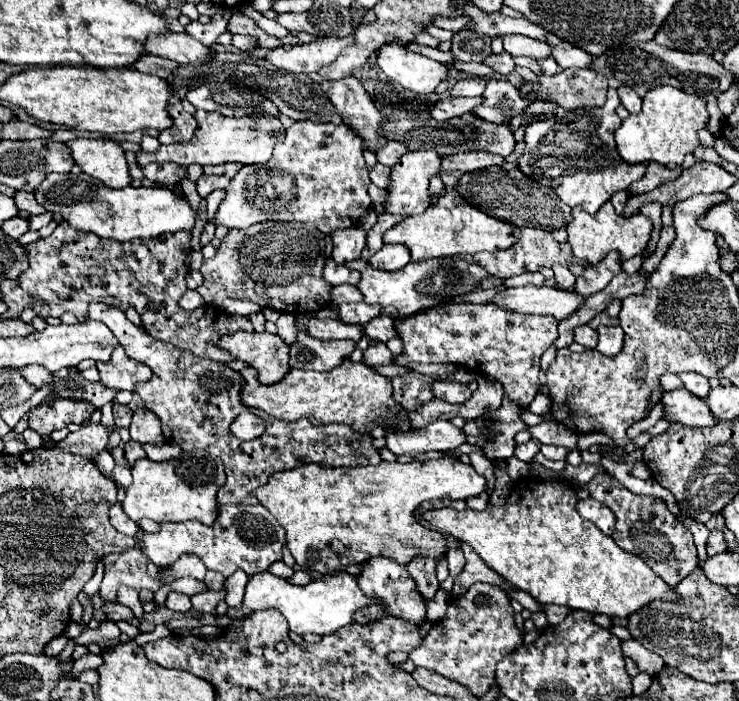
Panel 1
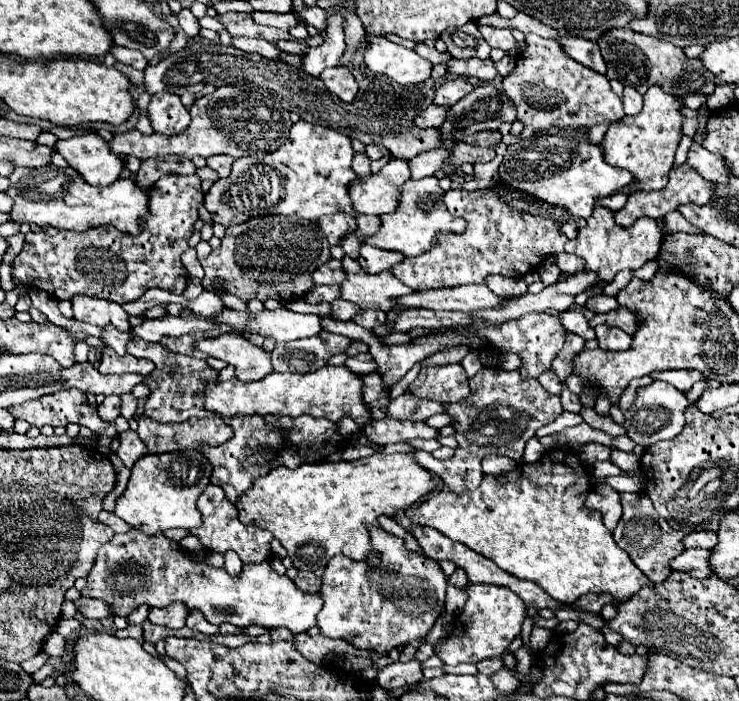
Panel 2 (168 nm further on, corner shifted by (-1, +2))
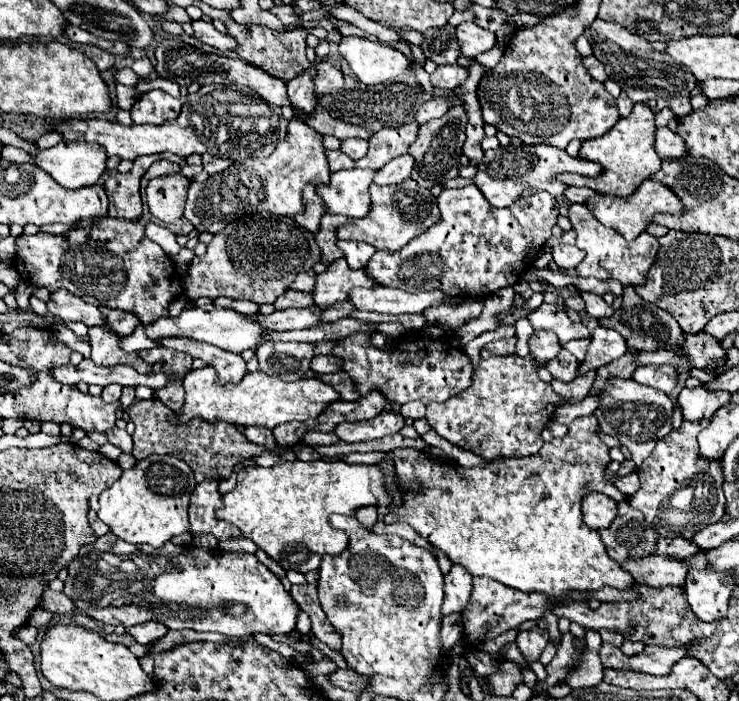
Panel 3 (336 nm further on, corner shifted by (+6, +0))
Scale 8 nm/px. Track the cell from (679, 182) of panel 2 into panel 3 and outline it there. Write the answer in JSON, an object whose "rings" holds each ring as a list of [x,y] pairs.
{"rings":[[[651,178],[645,180],[645,184],[641,184],[637,188],[637,192],[627,196],[627,198],[613,198],[613,196],[597,194],[597,196],[587,200],[587,206],[591,208],[591,212],[595,214],[595,218],[603,226],[609,226],[609,228],[617,230],[625,240],[633,240],[641,232],[645,232],[645,228],[649,226],[655,212],[669,212],[669,214],[681,214],[683,212],[683,204],[681,204],[681,200],[677,200],[675,192],[671,192],[669,186],[665,186],[661,182],[655,182]]]}

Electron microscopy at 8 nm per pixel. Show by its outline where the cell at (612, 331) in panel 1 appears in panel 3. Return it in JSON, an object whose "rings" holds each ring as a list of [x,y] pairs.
{"rings":[[[599,326],[591,334],[591,346],[589,346],[585,362],[579,365],[578,375],[585,374],[591,368],[597,370],[599,366],[605,366],[605,364],[621,358],[625,352],[627,352],[627,344],[625,344],[623,336],[615,330]]]}

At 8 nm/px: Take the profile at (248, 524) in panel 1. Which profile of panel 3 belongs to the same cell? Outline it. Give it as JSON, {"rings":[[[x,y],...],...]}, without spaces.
{"rings":[[[205,480],[197,484],[197,488],[191,494],[189,504],[189,522],[191,522],[191,534],[213,534],[217,540],[227,538],[239,538],[241,534],[233,524],[217,518],[217,508],[221,508],[219,492],[219,480]]]}

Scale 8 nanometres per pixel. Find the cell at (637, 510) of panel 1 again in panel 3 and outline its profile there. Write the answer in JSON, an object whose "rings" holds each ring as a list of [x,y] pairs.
{"rings":[[[623,500],[619,502],[619,514],[609,528],[599,530],[601,540],[607,546],[607,554],[623,564],[629,556],[649,556],[655,554],[659,534],[645,524],[643,514],[633,510],[633,506]]]}

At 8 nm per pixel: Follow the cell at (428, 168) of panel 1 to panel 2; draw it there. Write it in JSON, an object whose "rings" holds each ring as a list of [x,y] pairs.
{"rings":[[[396,158],[388,162],[378,174],[368,178],[358,178],[348,186],[348,194],[352,198],[352,208],[358,214],[386,214],[396,210],[400,198],[396,198],[402,182],[410,178],[408,162]]]}

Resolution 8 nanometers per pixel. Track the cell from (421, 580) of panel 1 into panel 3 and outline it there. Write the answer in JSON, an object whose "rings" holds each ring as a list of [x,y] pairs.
{"rings":[[[361,508],[361,510],[357,510],[355,518],[357,518],[365,528],[371,528],[371,526],[377,522],[377,508]]]}

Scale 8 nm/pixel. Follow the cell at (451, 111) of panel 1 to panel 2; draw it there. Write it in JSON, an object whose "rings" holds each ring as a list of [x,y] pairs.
{"rings":[[[430,104],[424,112],[420,112],[420,114],[414,118],[414,126],[418,126],[418,128],[438,128],[438,126],[444,122],[444,114],[446,114],[446,112],[448,112],[448,108]]]}

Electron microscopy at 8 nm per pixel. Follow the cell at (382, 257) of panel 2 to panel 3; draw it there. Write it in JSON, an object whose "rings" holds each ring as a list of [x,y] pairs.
{"rings":[[[339,240],[337,246],[345,252],[345,258],[347,258],[347,264],[349,268],[353,270],[359,270],[359,268],[365,268],[365,264],[371,260],[371,256],[377,252],[377,248],[365,244],[365,242],[343,242]]]}

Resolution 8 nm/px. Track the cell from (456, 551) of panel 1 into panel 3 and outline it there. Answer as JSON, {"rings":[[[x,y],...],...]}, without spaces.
{"rings":[[[453,564],[451,572],[445,576],[445,602],[441,608],[443,616],[461,612],[465,608],[471,594],[471,578],[473,576],[469,576],[461,564]]]}

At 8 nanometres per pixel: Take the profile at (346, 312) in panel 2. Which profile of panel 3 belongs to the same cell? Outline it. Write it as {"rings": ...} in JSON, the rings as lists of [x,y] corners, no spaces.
{"rings":[[[309,306],[309,308],[289,308],[289,310],[277,310],[269,316],[259,316],[259,324],[265,328],[275,330],[303,330],[321,324],[321,312],[323,308]]]}

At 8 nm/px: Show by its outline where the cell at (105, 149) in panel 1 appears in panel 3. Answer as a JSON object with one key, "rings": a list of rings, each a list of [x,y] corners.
{"rings":[[[61,142],[41,150],[35,164],[49,172],[63,188],[93,186],[107,170],[105,150],[91,142]]]}

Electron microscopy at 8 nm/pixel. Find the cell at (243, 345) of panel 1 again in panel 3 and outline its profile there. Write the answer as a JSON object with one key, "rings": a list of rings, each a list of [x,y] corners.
{"rings":[[[163,338],[161,346],[185,352],[193,358],[201,358],[203,362],[207,362],[209,366],[213,366],[217,370],[219,380],[223,384],[241,382],[243,376],[247,374],[247,362],[243,360],[241,354],[225,352],[225,350],[205,344],[205,342],[197,342],[191,338]]]}

